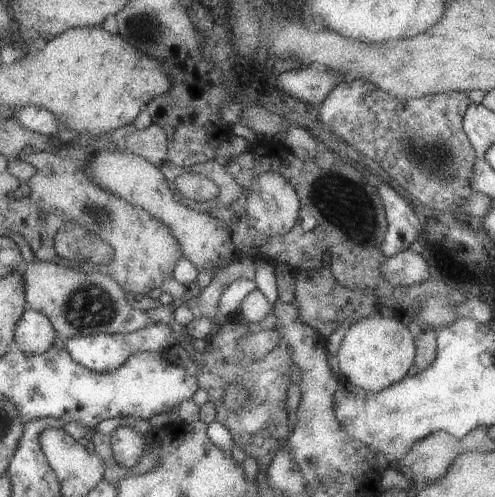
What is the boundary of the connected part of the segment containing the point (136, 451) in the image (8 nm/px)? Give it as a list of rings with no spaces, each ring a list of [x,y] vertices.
[[[119,426],[111,432],[111,450],[115,462],[125,468],[133,468],[145,450],[145,440],[135,428]]]

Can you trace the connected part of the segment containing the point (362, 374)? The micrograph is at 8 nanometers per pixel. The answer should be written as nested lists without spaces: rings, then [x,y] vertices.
[[[380,311],[354,320],[345,329],[336,355],[339,377],[371,392],[379,392],[405,378],[409,366],[414,364],[415,337],[400,320]]]

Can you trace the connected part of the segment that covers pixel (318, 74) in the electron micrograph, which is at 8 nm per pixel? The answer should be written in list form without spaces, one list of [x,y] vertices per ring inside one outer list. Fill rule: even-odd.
[[[320,65],[319,68],[313,68],[313,70],[311,70],[311,66],[297,68],[297,72],[287,70],[275,78],[275,88],[289,94],[295,100],[301,100],[311,106],[315,106],[315,104],[319,106],[327,93],[337,86],[335,83],[337,83],[338,77],[339,80],[344,78],[333,70],[327,70],[327,72],[323,72],[323,70],[325,68]]]

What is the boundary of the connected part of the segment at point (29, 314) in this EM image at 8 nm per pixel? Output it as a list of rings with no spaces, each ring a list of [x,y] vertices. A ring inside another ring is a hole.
[[[25,308],[17,320],[13,340],[23,354],[38,355],[51,348],[56,332],[41,312]]]

